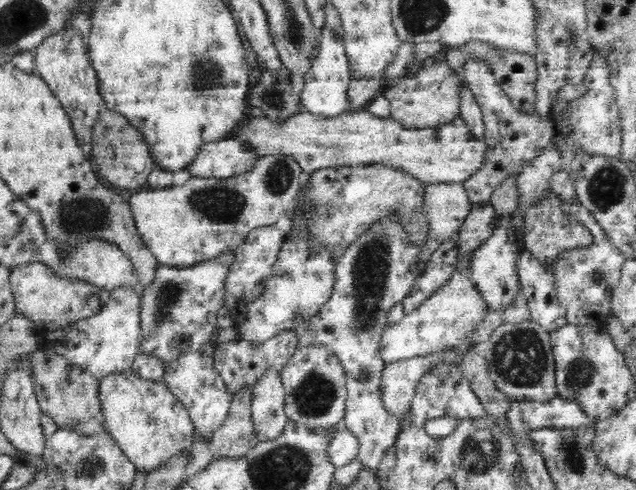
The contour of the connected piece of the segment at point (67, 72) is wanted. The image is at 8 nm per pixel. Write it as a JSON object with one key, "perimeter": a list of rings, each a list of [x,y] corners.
{"perimeter":[[[68,24],[63,30],[44,38],[35,49],[34,70],[49,83],[57,98],[61,99],[63,107],[72,118],[79,147],[87,158],[90,158],[93,128],[99,112],[104,107],[104,100],[99,90],[99,77],[90,58],[87,37],[73,24]]]}

